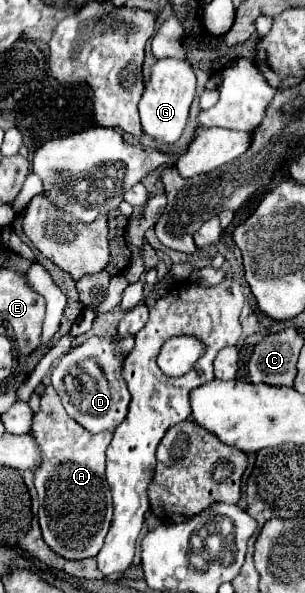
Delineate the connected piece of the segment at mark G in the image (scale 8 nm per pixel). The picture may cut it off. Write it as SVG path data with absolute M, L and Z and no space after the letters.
M174 58L158 60L152 66L150 82L146 82L146 90L138 104L140 122L142 122L144 132L156 142L174 144L180 138L182 130L186 128L188 110L194 100L194 92L196 92L196 76L186 60L174 60Z

